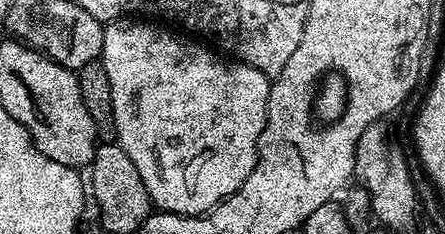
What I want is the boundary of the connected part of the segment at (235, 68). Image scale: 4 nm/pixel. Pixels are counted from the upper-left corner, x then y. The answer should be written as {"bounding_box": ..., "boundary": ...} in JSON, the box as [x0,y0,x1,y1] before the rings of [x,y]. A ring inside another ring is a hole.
{"bounding_box":[100,21,271,215],"boundary":[[[110,21],[104,27],[100,61],[104,69],[108,69],[108,81],[112,85],[118,130],[116,143],[132,157],[132,165],[136,165],[148,189],[151,204],[159,212],[205,215],[229,195],[235,195],[256,165],[260,133],[266,124],[271,80],[255,67],[217,59],[209,46],[198,41],[185,43],[153,25],[158,26],[150,21]]]}

